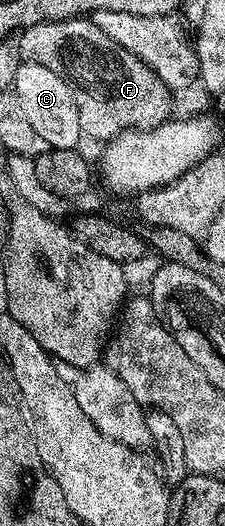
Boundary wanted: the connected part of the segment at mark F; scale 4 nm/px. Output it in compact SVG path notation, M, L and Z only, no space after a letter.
M75 17L58 19L55 23L37 23L22 32L18 42L19 56L25 61L36 62L52 69L71 87L72 96L76 99L76 107L80 113L80 129L83 136L91 135L94 139L109 141L121 131L147 131L150 127L158 127L171 118L170 98L172 92L166 87L158 74L136 55L118 45L104 29L94 24L93 18Z

